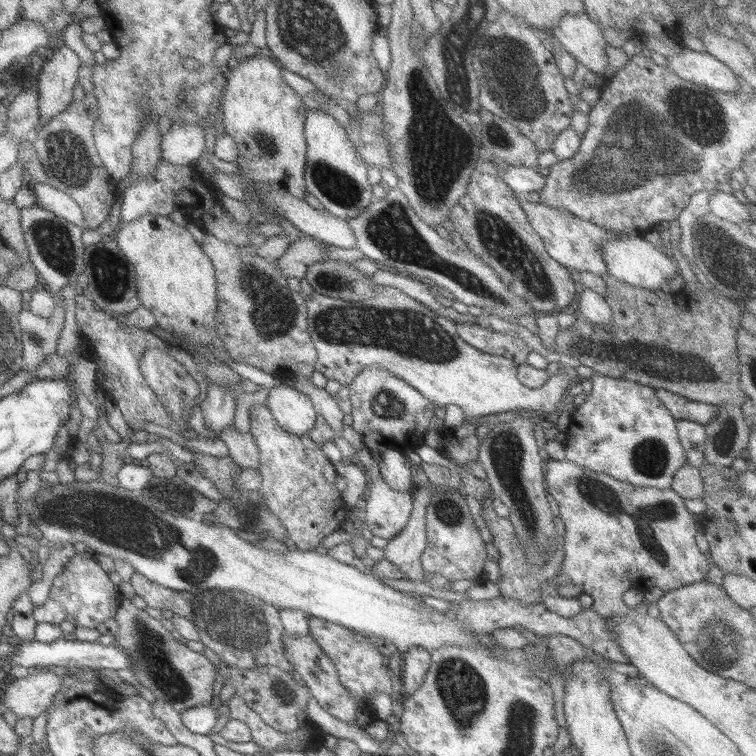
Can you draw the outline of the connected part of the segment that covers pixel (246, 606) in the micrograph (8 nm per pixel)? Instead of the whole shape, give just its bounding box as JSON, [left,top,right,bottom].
[128,571,291,672]

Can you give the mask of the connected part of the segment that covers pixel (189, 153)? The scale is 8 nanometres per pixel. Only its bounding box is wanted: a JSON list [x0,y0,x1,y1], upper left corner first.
[159,123,205,166]

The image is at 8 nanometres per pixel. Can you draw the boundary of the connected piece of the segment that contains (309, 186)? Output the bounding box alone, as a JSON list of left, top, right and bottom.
[303,109,373,221]

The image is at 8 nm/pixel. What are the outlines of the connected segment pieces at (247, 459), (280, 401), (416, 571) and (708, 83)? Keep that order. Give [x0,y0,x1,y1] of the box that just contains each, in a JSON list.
[[219,424,258,469],[265,383,317,435],[382,489,432,582],[665,45,740,92]]

